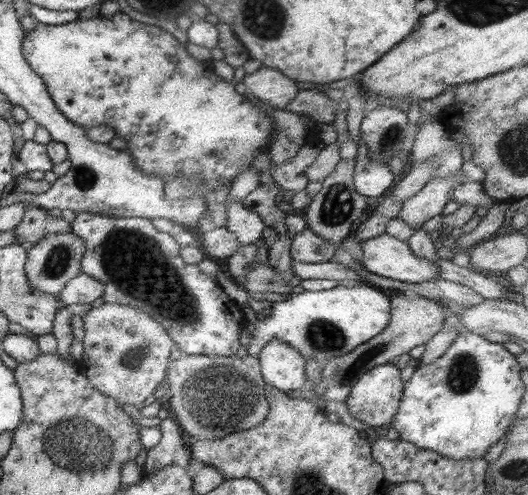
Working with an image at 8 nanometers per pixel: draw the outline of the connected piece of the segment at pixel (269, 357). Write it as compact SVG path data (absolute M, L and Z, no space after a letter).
M280 339L268 341L258 354L260 375L265 385L272 385L294 396L307 383L305 358Z

